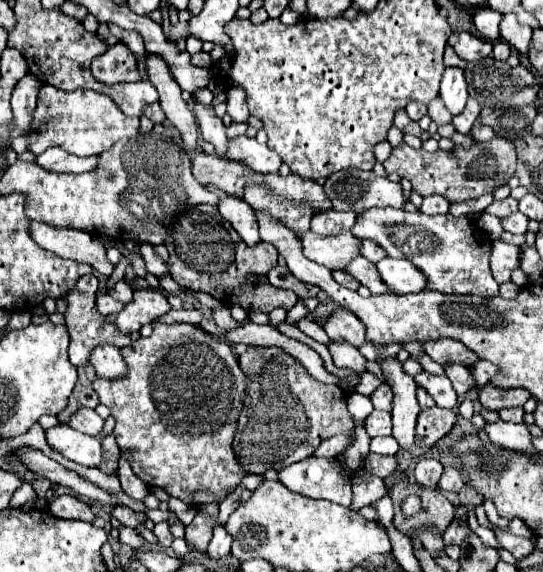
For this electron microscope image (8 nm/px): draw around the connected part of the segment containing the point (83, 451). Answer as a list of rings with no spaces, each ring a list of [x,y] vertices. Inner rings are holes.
[[[69,425],[51,427],[45,431],[45,437],[47,437],[47,445],[53,451],[61,453],[73,463],[79,463],[85,467],[97,467],[103,463],[101,443],[91,435],[71,429]]]

